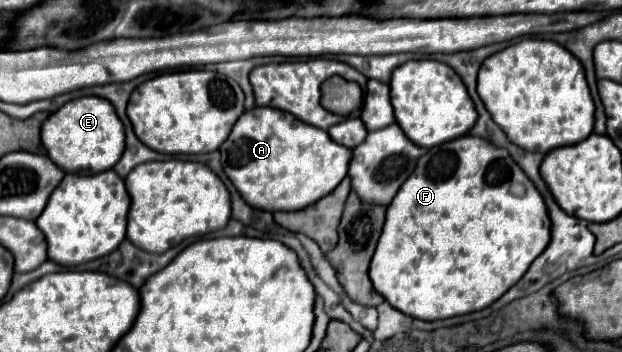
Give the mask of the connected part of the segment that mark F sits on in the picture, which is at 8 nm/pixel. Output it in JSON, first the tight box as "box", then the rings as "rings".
{"box":[370,135,550,321],"rings":[[[464,135],[428,149],[412,177],[404,181],[392,199],[370,263],[370,279],[394,309],[422,321],[448,319],[480,311],[500,299],[516,285],[548,243],[550,219],[534,183],[512,161],[506,149],[494,147],[486,139]]]}

